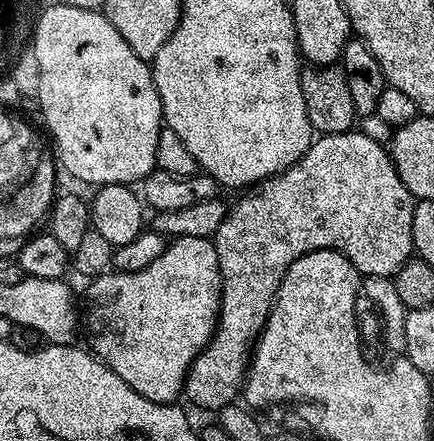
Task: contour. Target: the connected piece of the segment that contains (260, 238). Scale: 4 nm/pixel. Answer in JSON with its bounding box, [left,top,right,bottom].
[183,128,417,412]

